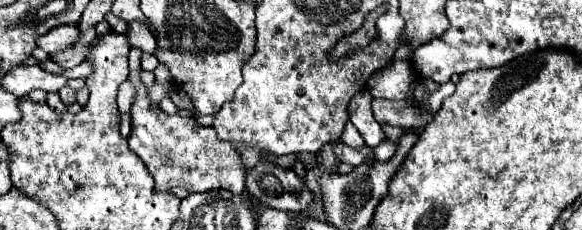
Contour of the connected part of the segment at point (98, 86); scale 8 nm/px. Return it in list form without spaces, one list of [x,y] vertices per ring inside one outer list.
[[[108,33],[98,41],[88,57],[94,63],[94,73],[86,79],[90,97],[94,97],[94,93],[102,93],[106,101],[116,101],[118,87],[128,77],[128,51],[130,43],[126,35]]]

